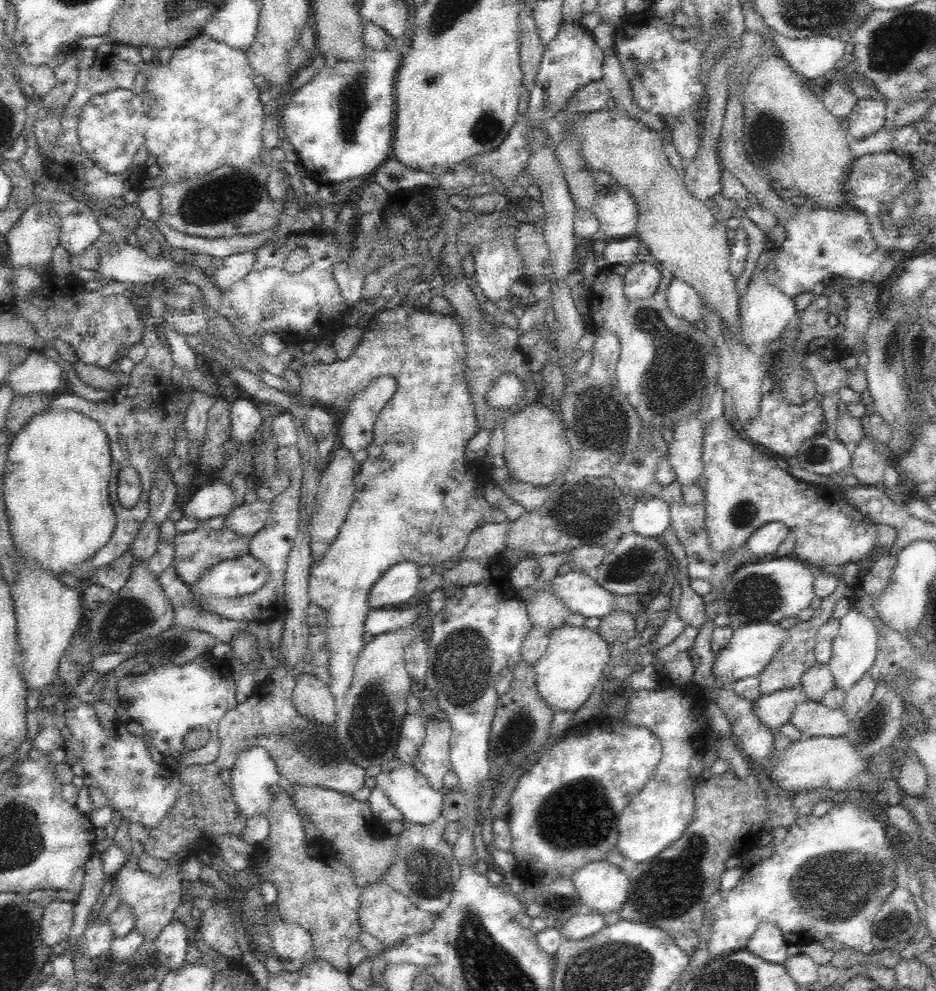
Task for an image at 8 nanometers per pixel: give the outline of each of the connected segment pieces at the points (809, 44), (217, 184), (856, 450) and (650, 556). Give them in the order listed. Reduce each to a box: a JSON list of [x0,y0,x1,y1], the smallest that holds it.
[[770,30,844,78],[159,162,286,238],[850,436,892,485],[593,533,669,596]]

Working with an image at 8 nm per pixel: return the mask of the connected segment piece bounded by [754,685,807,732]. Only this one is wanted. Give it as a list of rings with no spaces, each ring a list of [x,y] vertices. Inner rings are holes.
[[[800,685],[789,689],[780,689],[773,693],[761,694],[754,701],[754,713],[762,725],[772,732],[778,731],[792,716],[794,708],[806,700],[806,695]]]

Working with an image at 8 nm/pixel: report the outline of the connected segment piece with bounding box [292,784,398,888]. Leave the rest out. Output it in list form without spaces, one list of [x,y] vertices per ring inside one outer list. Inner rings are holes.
[[[296,784],[293,790],[292,799],[298,813],[312,820],[322,837],[335,843],[336,857],[352,872],[355,884],[359,888],[366,888],[380,882],[396,857],[398,836],[386,831],[384,824],[372,814],[369,801],[310,784]]]

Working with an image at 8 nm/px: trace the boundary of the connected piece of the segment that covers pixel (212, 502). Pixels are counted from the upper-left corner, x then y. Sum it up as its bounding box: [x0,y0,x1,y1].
[183,481,234,522]

